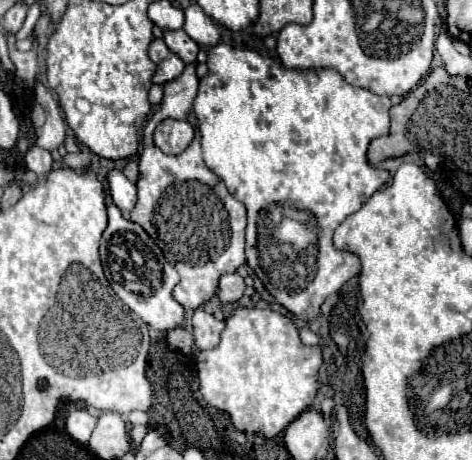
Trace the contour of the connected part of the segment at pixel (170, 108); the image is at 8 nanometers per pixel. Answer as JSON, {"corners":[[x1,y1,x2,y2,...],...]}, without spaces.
{"corners":[[188,64,188,66,184,68,184,72,180,74,180,78,166,82,166,88,164,88,164,98,162,98,162,104,160,104,158,116,160,116,160,118,186,120,186,122,190,122,190,124,194,126,194,130,196,130,196,122,194,122,194,118,192,118,192,102,194,102,194,98,196,98,196,92,198,92,196,66,194,66,194,64]]}

